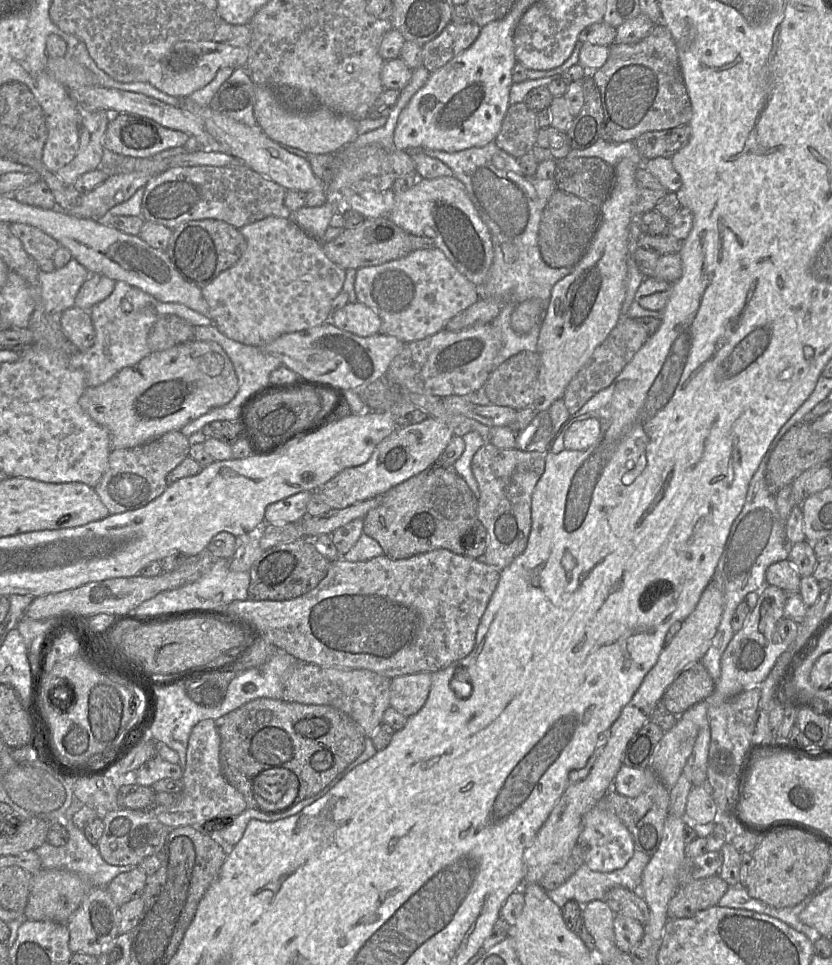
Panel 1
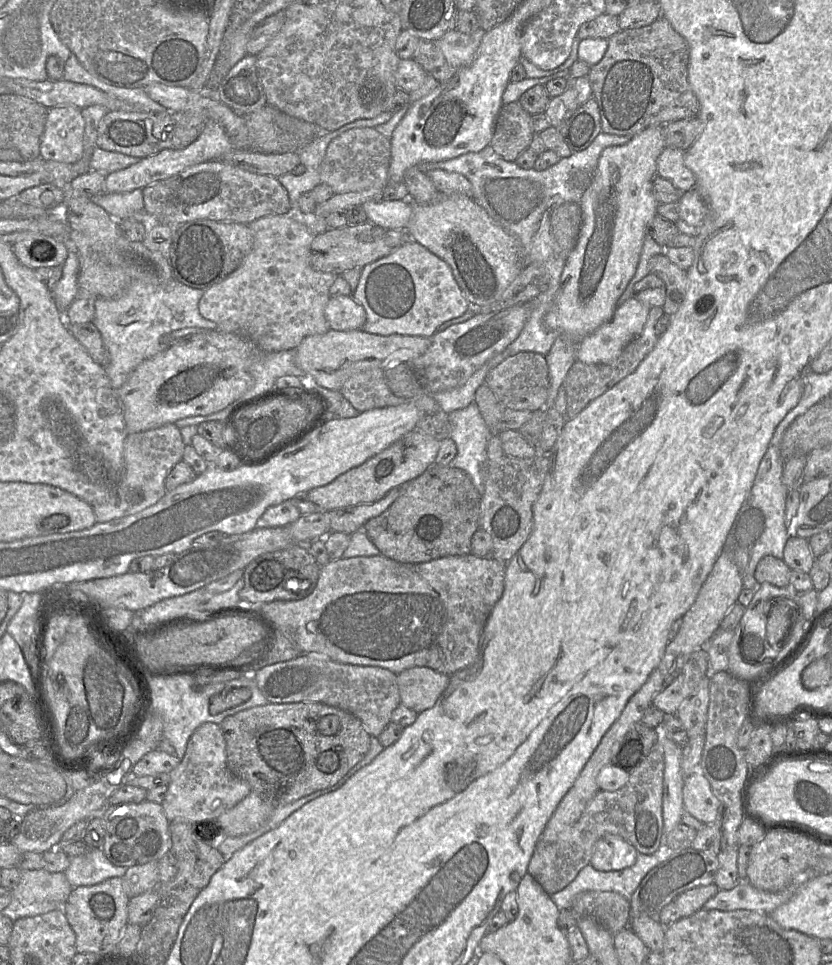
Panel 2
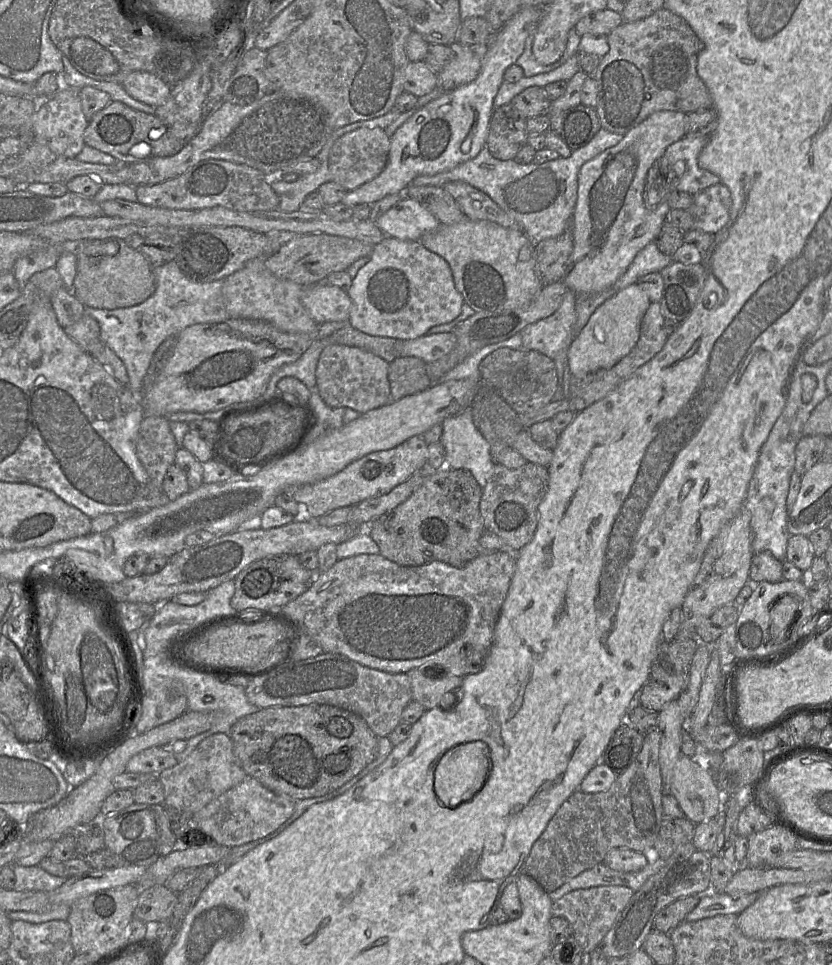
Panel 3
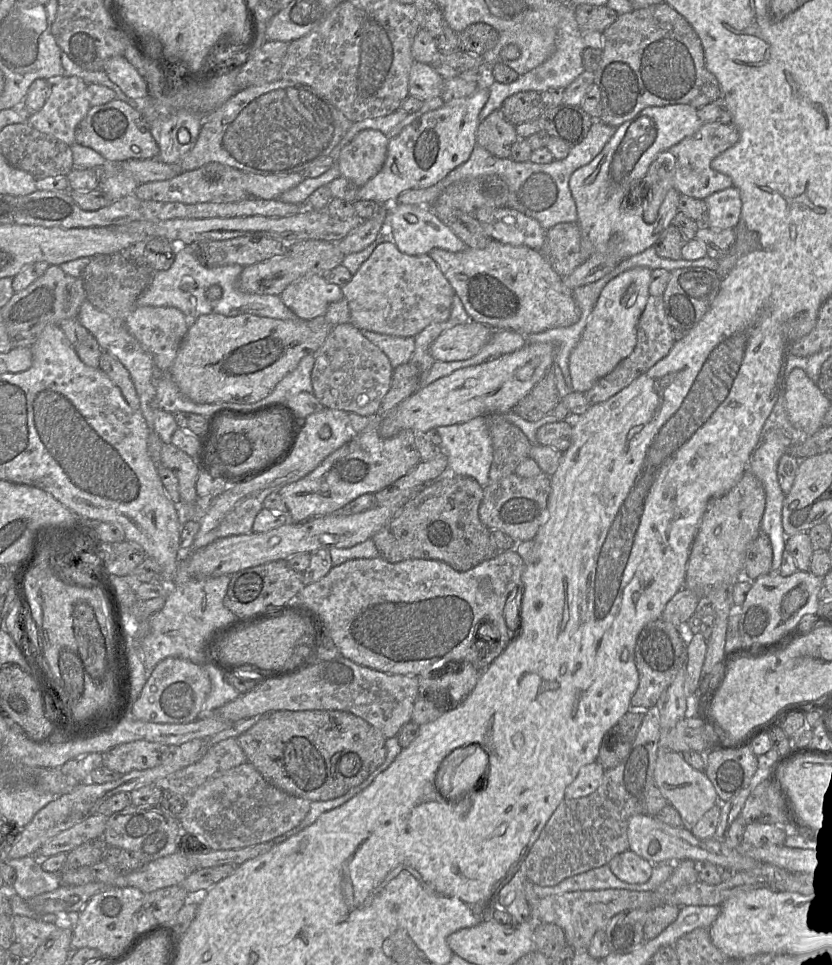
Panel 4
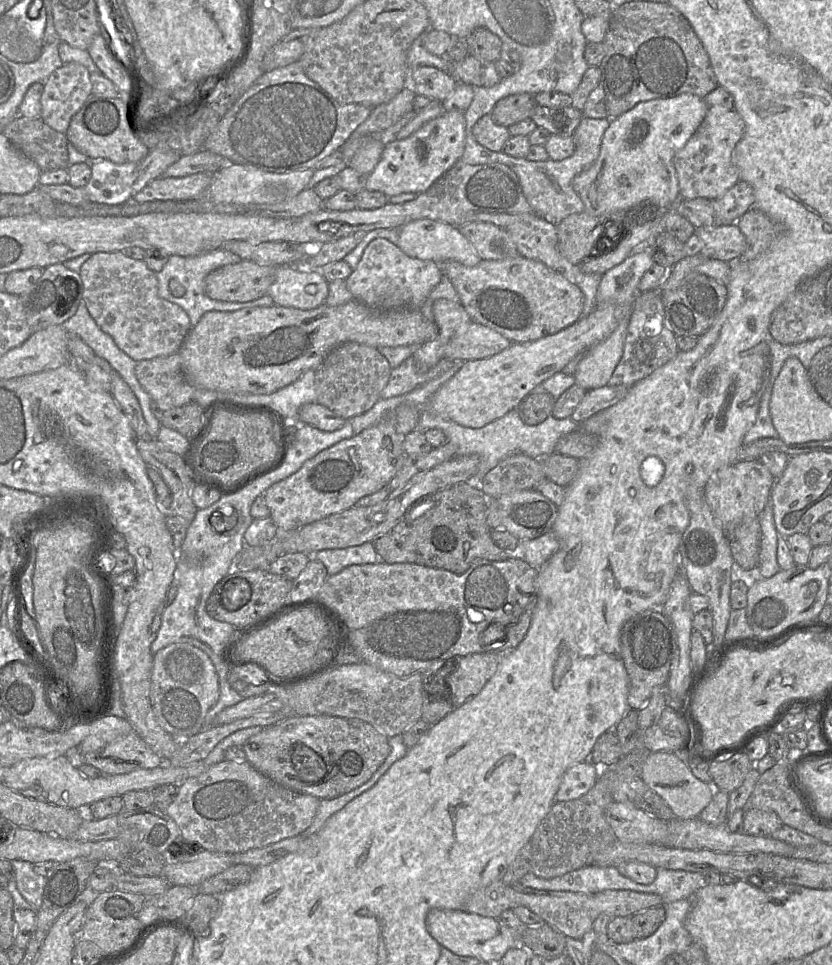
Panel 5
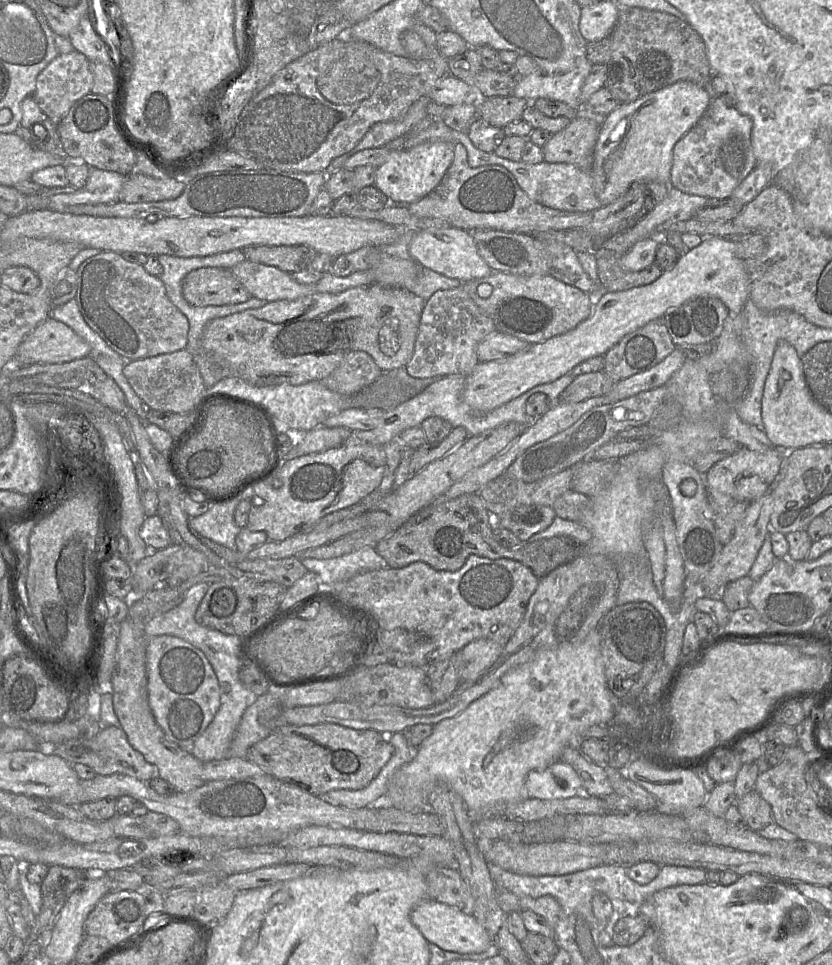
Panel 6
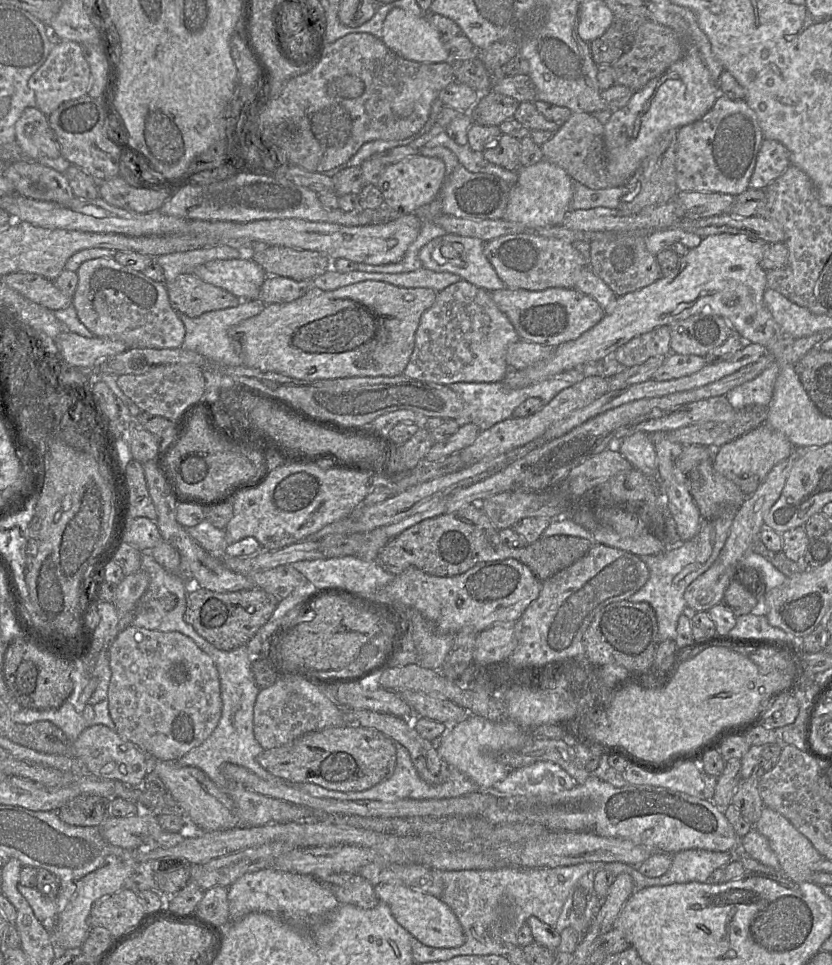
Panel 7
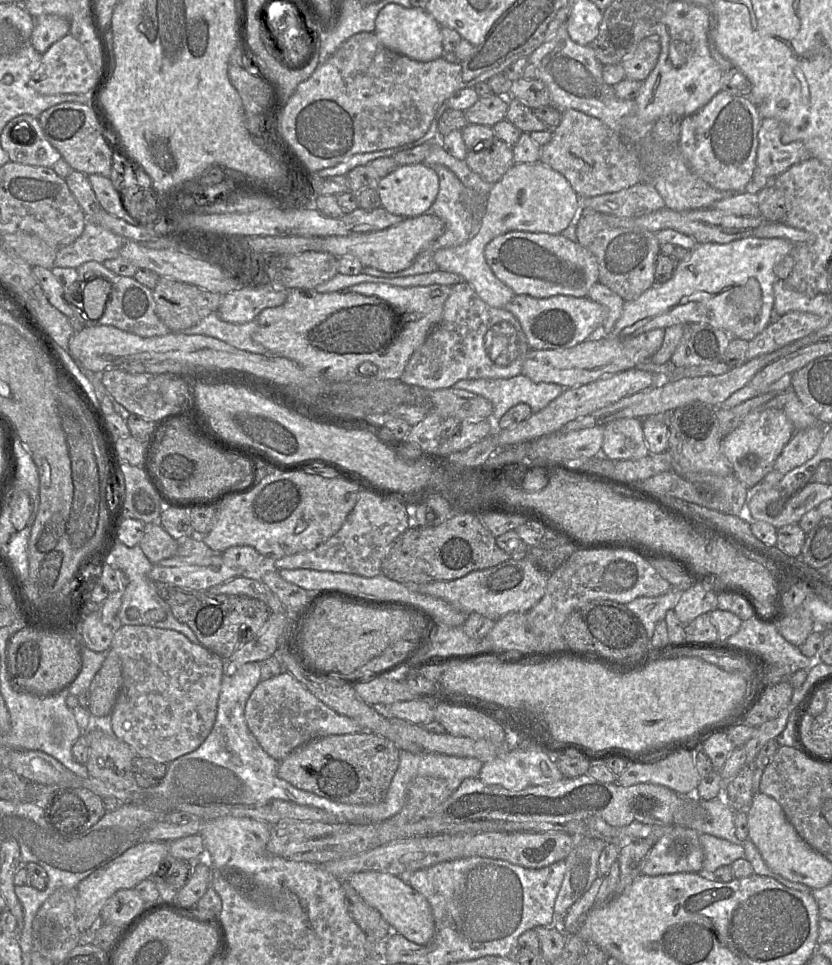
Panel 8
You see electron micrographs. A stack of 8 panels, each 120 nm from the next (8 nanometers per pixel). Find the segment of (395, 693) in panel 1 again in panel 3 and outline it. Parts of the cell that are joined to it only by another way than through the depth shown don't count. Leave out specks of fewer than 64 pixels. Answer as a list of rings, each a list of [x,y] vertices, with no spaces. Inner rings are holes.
[[[412,669],[406,673],[411,683],[411,701],[418,702],[426,710],[439,707],[444,694],[455,691],[462,685],[462,677],[431,672]]]

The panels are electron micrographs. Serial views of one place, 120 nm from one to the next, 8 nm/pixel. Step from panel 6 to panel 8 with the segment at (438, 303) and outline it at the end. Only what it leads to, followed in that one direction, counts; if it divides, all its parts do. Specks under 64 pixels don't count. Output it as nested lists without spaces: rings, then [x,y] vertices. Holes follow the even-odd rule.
[[[461,282],[452,286],[451,293],[444,305],[444,311],[442,315],[441,322],[439,325],[430,333],[427,340],[424,344],[419,347],[411,356],[400,380],[408,385],[416,385],[419,387],[423,387],[426,389],[446,389],[453,388],[456,382],[465,379],[504,379],[504,378],[512,378],[519,374],[522,374],[523,363],[526,359],[527,353],[530,351],[530,347],[527,342],[527,338],[521,328],[521,325],[517,318],[511,314],[509,311],[504,308],[494,308],[487,305],[484,301],[482,301],[475,290],[467,283]]]

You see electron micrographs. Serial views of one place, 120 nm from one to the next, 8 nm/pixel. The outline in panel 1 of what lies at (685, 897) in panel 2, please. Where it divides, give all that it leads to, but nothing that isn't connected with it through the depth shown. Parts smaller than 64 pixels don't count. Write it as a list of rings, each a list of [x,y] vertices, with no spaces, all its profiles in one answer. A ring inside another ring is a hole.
[[[719,875],[681,885],[669,901],[668,919],[690,918],[709,907],[718,906],[728,888]]]

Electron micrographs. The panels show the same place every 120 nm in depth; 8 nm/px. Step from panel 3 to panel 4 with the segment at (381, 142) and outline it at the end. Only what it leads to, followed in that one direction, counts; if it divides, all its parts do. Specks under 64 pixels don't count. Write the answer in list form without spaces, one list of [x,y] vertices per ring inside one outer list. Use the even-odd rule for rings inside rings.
[[[379,130],[359,132],[339,154],[340,175],[359,188],[382,169],[388,151],[388,137]]]

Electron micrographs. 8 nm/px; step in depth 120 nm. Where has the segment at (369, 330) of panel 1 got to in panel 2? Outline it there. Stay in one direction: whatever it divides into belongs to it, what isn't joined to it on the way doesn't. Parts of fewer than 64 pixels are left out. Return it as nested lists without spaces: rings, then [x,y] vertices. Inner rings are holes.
[[[339,295],[330,297],[325,307],[325,318],[332,330],[360,330],[365,324],[366,312],[352,295]]]

